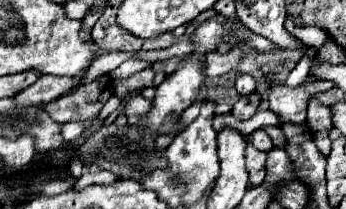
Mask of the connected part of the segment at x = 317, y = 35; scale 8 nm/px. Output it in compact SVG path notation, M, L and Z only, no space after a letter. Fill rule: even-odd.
M287 16L285 20L285 28L289 33L295 35L299 40L309 47L319 50L325 45L328 35L325 31L321 31L318 27L297 27L292 17Z

